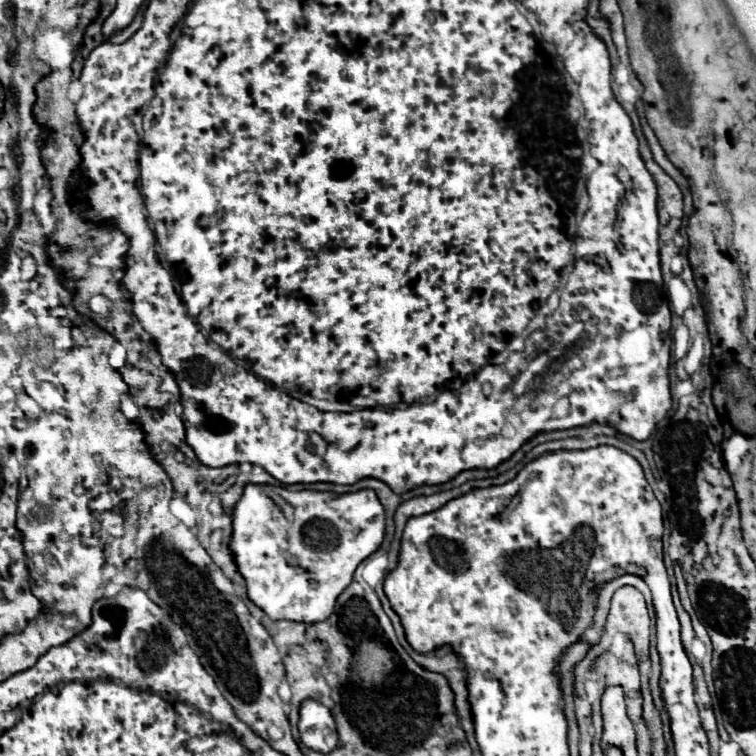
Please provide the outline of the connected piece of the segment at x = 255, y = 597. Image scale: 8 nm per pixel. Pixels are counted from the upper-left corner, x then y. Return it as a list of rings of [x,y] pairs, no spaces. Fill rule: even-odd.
[[[247,483],[233,507],[231,553],[247,583],[247,597],[271,619],[325,621],[357,565],[375,553],[385,535],[385,513],[373,489],[355,493],[289,491]],[[285,503],[291,511],[285,511]]]

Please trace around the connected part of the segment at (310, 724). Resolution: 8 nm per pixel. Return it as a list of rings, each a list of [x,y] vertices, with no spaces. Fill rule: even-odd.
[[[305,699],[299,709],[299,733],[301,741],[321,753],[329,753],[337,747],[337,731],[331,711],[315,699]]]

